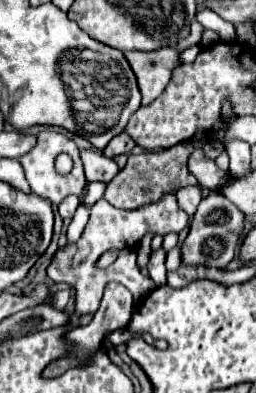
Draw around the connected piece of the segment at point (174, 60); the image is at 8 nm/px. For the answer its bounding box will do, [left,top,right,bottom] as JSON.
[124,21,204,105]

